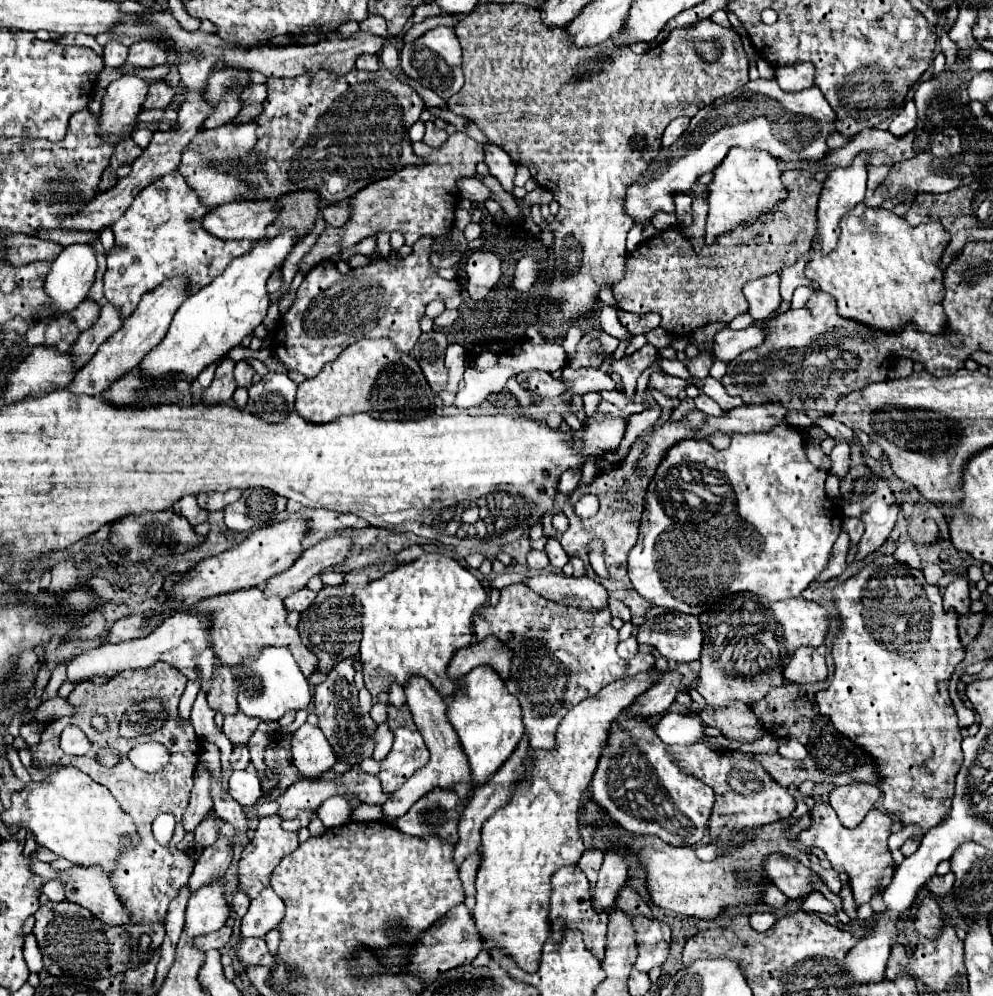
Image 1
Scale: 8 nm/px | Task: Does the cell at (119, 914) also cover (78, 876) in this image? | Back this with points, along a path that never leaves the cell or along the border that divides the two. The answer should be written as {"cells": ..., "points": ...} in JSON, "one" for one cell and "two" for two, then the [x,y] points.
{"cells":"one","points":[[99,900]]}

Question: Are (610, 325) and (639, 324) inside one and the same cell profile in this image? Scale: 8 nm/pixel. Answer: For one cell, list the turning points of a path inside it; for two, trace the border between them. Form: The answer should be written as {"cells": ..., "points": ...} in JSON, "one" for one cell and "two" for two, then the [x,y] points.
{"cells":"two","points":[[617,310],[617,317],[618,320],[621,322],[621,325],[633,336]]}

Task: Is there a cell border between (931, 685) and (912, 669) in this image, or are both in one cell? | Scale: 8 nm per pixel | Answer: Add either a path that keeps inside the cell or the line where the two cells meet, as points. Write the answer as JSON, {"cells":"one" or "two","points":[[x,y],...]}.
{"cells":"one","points":[[923,677]]}

